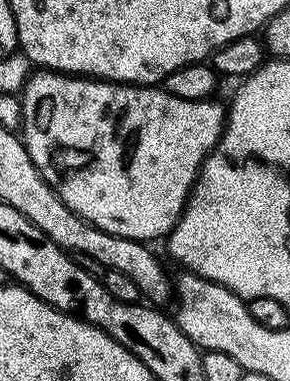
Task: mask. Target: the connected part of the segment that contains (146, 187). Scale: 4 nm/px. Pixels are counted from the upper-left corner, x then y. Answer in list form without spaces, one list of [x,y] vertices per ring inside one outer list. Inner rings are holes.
[[[36,70],[24,84],[21,98],[21,138],[25,149],[64,205],[105,233],[140,241],[170,236],[183,216],[195,178],[207,154],[222,137],[225,126],[224,104],[216,101],[190,103],[173,97],[159,85],[109,83],[105,79],[65,75],[61,71]],[[62,159],[80,159],[84,167],[71,167],[64,175],[59,175],[55,163]]]

